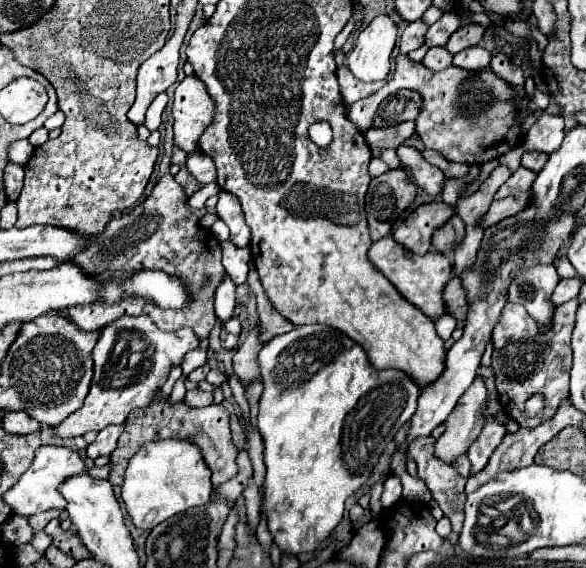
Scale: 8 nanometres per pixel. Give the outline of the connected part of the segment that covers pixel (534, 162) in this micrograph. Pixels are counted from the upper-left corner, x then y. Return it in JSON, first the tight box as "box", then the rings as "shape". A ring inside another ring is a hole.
{"box":[521,153,549,173],"shape":[[[523,153],[521,165],[531,169],[531,171],[535,171],[535,173],[539,173],[547,159],[549,159],[549,155],[545,155],[545,153]]]}

